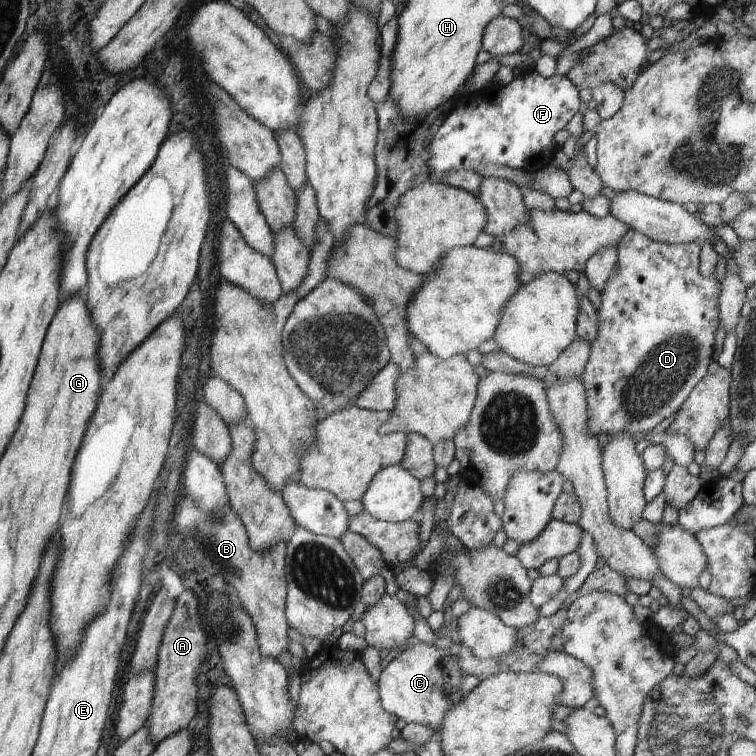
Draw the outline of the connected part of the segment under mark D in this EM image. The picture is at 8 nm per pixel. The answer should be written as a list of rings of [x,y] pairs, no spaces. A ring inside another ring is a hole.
[[[629,228],[628,232],[624,234],[622,240],[620,240],[617,247],[617,266],[618,268],[615,270],[615,273],[606,281],[606,284],[604,285],[604,288],[601,290],[601,301],[600,308],[597,310],[597,337],[590,342],[591,343],[591,351],[590,356],[588,357],[586,366],[583,368],[583,373],[581,376],[581,383],[584,385],[585,393],[587,396],[587,417],[589,418],[587,420],[587,425],[589,428],[589,431],[597,438],[599,434],[607,434],[610,438],[612,435],[617,435],[619,432],[622,431],[628,431],[631,435],[633,435],[635,432],[649,432],[651,430],[654,430],[662,420],[666,420],[669,416],[672,416],[674,412],[676,412],[686,401],[688,398],[688,395],[692,390],[694,390],[694,387],[697,386],[697,384],[706,376],[709,364],[712,360],[712,354],[714,350],[714,338],[716,338],[716,330],[718,330],[719,326],[719,294],[721,289],[721,282],[718,281],[716,278],[713,278],[713,276],[710,277],[704,277],[700,275],[700,272],[698,271],[698,265],[699,265],[699,256],[700,256],[700,248],[701,244],[694,241],[691,243],[686,244],[674,244],[674,243],[663,243],[658,241],[653,241],[652,239],[649,239],[648,237],[645,237],[641,232],[638,232],[636,229]]]

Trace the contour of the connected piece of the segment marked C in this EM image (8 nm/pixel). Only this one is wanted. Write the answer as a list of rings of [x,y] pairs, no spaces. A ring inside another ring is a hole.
[[[413,641],[382,669],[377,683],[382,708],[404,722],[432,727],[438,734],[446,712],[463,697],[459,688],[463,677],[457,658],[447,649]]]

